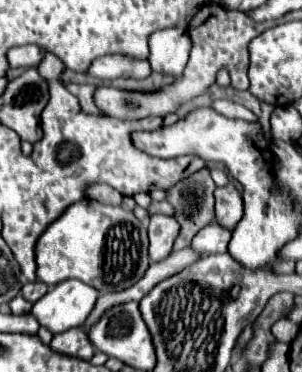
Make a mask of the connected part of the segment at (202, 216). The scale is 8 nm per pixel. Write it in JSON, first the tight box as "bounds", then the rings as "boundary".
{"bounds":[166,167,216,251],"boundary":[[[208,167],[166,189],[166,199],[176,207],[176,217],[180,217],[180,235],[174,251],[188,247],[192,237],[214,219],[214,191],[216,183]]]}

